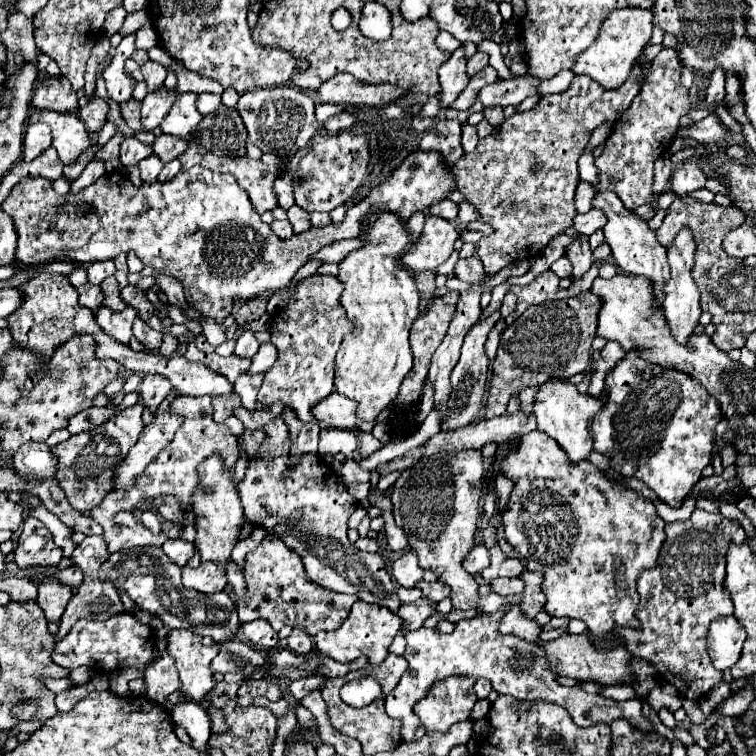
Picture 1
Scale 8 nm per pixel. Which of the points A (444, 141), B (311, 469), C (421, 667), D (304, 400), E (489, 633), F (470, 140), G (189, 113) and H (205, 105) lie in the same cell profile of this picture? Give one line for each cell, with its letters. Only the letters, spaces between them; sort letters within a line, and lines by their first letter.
A
B
C E
D
F
G
H

